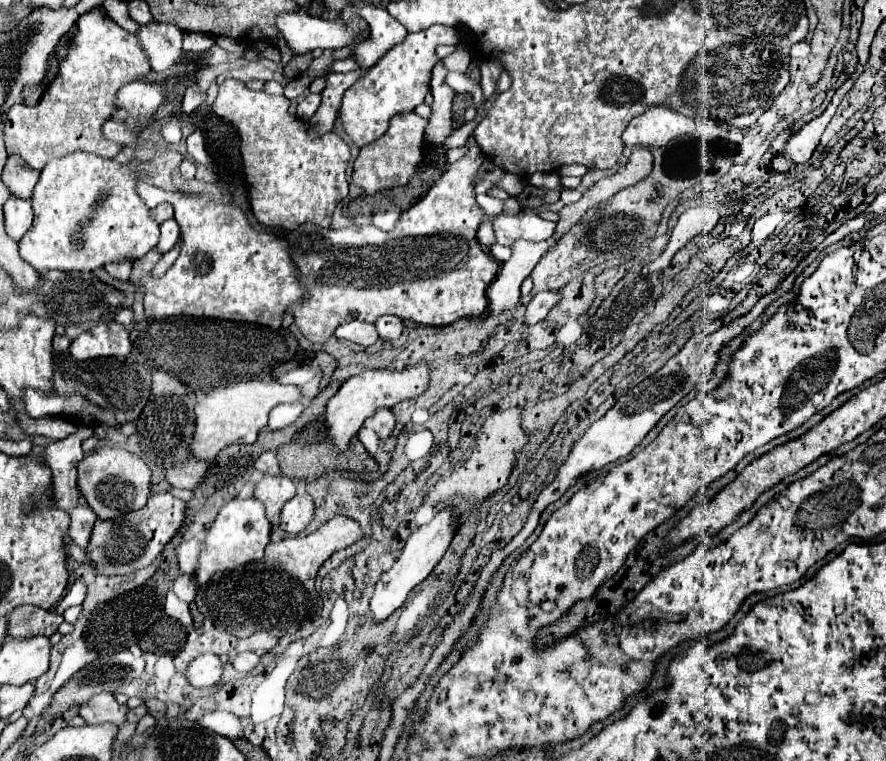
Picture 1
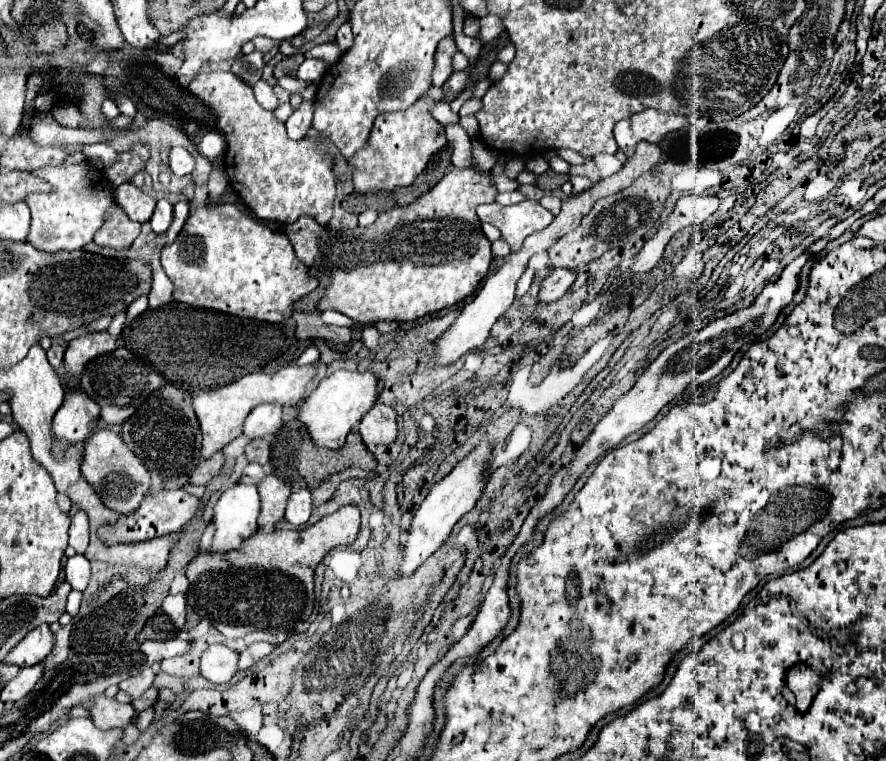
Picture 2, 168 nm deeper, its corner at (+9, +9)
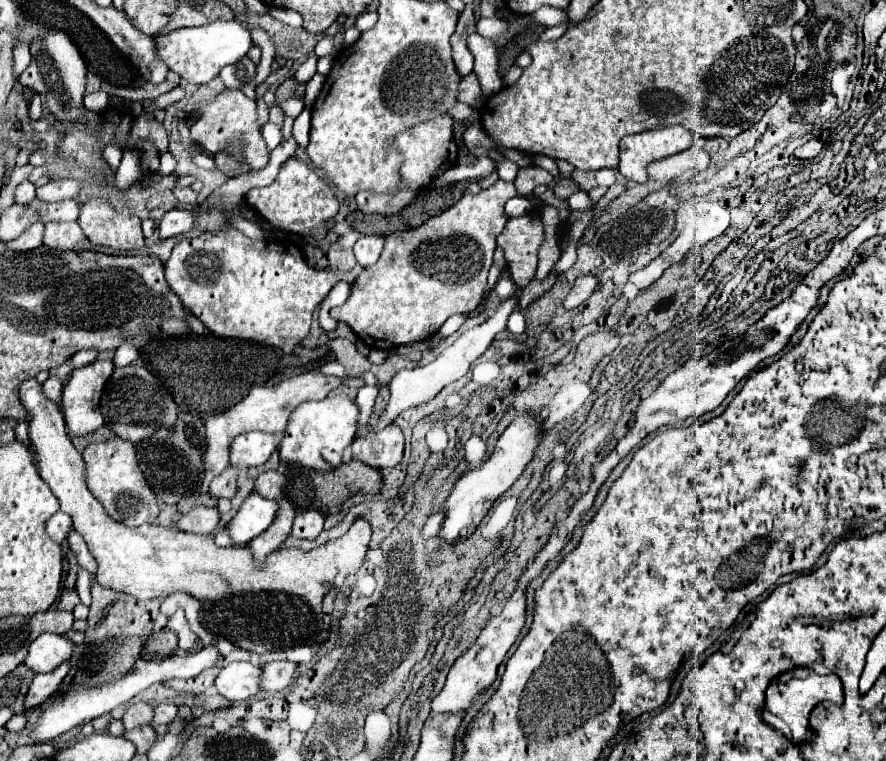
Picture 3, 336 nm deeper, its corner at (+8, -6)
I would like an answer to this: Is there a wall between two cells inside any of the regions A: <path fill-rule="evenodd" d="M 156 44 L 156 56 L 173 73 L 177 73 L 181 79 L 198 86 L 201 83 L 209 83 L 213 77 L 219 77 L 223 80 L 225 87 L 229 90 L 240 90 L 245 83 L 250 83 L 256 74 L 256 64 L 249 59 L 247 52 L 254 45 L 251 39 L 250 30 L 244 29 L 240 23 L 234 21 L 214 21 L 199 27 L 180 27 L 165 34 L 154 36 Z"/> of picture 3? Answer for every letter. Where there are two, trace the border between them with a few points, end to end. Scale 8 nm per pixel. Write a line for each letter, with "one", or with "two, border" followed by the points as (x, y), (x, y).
A: two, border (246, 56), (244, 55), (236, 61), (227, 64), (219, 74)

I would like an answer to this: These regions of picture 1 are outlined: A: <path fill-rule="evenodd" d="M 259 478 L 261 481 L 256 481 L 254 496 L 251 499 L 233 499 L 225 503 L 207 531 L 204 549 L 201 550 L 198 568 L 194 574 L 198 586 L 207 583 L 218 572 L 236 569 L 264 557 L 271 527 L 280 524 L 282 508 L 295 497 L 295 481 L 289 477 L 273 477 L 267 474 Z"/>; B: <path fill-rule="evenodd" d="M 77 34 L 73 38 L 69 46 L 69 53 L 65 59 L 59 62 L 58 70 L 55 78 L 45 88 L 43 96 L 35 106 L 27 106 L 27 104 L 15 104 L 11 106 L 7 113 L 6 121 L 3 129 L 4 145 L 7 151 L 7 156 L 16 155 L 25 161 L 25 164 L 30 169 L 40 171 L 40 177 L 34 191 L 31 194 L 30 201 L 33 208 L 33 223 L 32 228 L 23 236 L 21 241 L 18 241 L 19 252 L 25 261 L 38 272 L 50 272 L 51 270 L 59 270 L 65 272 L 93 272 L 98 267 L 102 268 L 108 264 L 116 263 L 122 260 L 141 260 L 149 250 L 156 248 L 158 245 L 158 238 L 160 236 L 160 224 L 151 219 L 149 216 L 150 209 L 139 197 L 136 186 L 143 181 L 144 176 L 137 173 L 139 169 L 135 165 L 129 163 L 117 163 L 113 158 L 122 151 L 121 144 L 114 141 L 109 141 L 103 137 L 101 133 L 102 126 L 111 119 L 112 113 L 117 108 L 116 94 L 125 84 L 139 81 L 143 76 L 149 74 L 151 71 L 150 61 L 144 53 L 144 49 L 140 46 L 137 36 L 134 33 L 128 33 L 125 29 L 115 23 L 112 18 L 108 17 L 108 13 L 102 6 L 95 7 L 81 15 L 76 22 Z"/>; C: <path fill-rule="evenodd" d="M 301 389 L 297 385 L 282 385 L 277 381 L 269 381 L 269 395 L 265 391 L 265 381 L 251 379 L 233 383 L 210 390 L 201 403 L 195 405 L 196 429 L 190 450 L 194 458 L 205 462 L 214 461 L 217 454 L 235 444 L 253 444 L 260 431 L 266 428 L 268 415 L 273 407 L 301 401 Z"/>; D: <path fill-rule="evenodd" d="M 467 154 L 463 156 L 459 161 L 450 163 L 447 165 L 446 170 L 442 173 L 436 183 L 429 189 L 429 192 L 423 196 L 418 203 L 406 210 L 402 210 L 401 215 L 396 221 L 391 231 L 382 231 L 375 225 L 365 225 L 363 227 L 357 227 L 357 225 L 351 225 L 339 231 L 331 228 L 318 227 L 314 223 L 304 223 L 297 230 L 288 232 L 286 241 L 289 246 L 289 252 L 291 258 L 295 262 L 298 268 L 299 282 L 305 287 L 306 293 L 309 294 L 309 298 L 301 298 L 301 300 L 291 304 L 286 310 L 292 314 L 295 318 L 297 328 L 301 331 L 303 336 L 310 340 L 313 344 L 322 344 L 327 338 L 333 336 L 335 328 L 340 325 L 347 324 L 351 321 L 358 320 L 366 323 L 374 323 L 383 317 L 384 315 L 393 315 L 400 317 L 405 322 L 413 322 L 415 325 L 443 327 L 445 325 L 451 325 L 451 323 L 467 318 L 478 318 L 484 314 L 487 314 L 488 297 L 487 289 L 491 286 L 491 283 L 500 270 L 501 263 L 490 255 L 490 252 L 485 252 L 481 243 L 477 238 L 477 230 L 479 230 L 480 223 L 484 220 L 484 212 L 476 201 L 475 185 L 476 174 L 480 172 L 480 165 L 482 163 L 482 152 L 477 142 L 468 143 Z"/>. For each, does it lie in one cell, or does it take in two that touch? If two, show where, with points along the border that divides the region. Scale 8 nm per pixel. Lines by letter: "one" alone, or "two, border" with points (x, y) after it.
A: two, border (254, 495), (264, 505), (266, 518), (272, 525)
B: two, border (112, 158), (86, 151), (76, 151), (52, 159), (40, 172)
C: one
D: one

